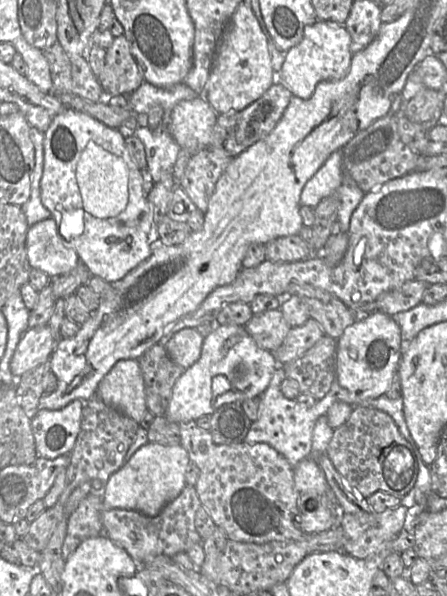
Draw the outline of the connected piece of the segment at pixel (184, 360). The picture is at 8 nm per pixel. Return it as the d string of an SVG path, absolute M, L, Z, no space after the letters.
M195 328L175 333L166 343L166 351L173 362L187 370L196 363L202 352L204 338Z

